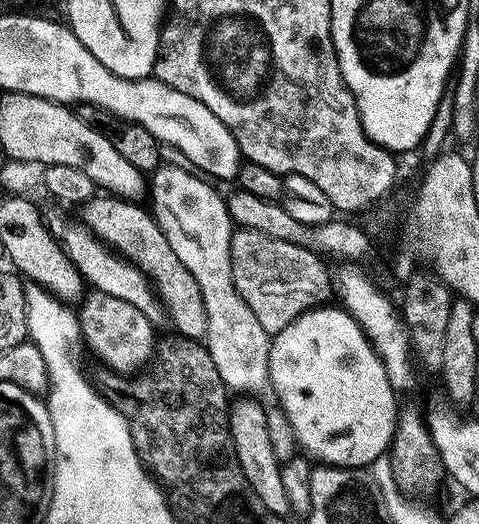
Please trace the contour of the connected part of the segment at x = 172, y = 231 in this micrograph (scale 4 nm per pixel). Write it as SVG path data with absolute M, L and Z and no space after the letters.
M160 168L152 174L149 183L149 199L153 201L152 214L169 245L176 252L177 259L185 263L189 275L197 279L197 287L201 287L201 295L205 299L205 311L209 319L207 340L205 342L209 355L213 355L213 363L217 363L217 371L226 383L228 390L235 395L259 395L255 393L268 392L271 389L271 358L272 334L261 327L257 315L249 311L249 307L237 291L233 283L233 265L231 263L231 240L235 237L237 226L231 218L228 202L214 189L216 186L210 180L183 169Z

